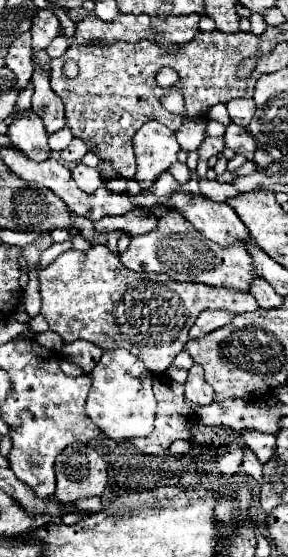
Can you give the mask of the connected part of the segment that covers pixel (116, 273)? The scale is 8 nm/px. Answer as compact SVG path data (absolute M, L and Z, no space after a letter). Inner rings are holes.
M97 244L91 246L87 252L67 250L63 252L53 264L39 272L41 284L41 314L49 324L51 332L57 332L63 342L87 340L101 350L115 350L125 348L131 354L139 356L145 366L153 374L163 374L173 358L183 350L183 342L189 338L189 328L193 326L197 314L203 310L233 310L235 314L259 310L257 300L249 292L233 290L233 288L215 288L207 284L193 284L193 282L177 282L161 272L133 272L123 266L121 256L111 252L107 246Z

